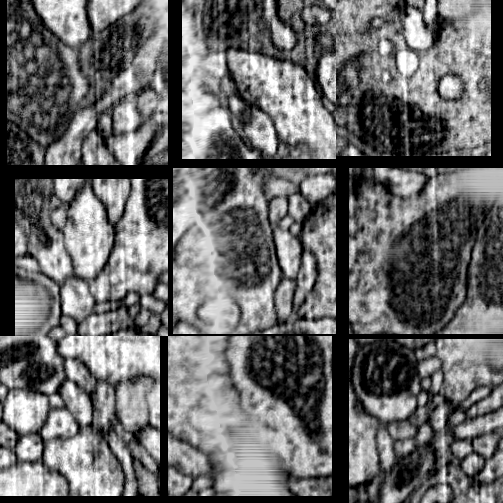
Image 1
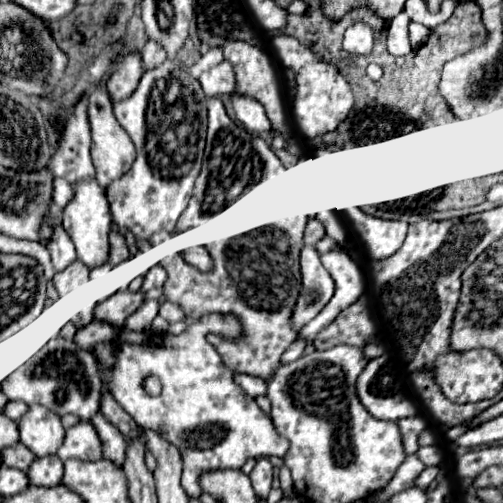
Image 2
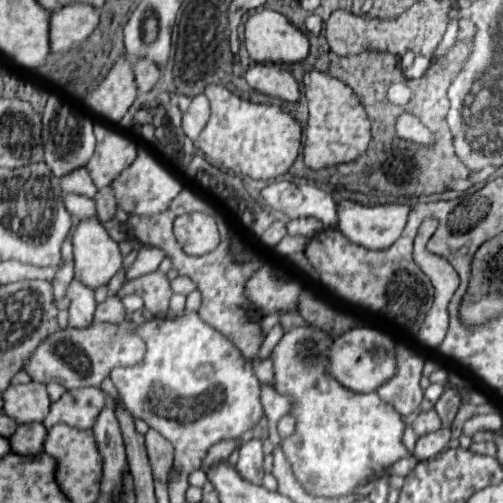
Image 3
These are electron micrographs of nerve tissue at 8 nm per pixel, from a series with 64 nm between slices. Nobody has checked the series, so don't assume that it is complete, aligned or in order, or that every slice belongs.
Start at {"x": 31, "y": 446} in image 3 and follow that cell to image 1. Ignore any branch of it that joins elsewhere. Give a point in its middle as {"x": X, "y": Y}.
{"x": 31, "y": 448}

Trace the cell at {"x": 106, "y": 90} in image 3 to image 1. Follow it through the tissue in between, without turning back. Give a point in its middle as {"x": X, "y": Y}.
{"x": 126, "y": 119}

